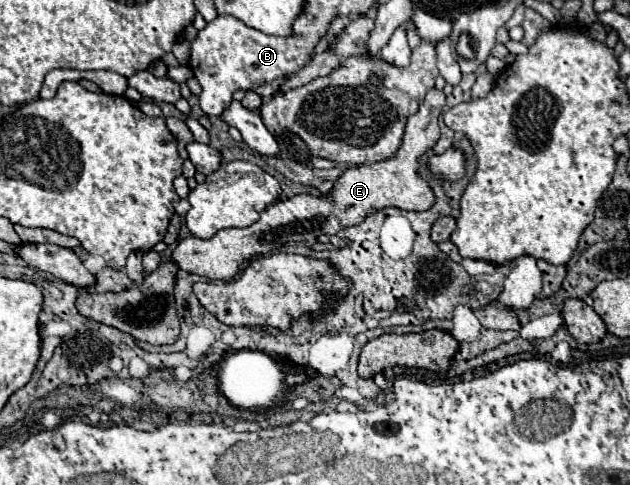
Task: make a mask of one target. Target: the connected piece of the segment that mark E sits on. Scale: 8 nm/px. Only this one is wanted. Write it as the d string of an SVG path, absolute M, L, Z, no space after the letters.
M432 88L424 102L420 104L420 110L408 118L406 132L402 138L402 146L396 156L368 164L368 166L356 166L346 170L340 180L336 182L336 190L330 196L310 196L310 194L298 194L288 200L274 202L270 208L266 208L260 214L260 220L246 226L246 228L226 228L220 230L210 240L200 240L194 236L182 238L178 246L172 250L172 262L190 274L198 274L210 280L230 280L240 270L240 264L244 260L250 260L258 254L268 254L274 250L280 250L284 242L302 242L302 240L314 240L322 234L338 234L342 228L358 224L368 214L382 210L386 206L396 206L402 210L428 210L434 204L434 194L426 180L418 176L418 158L428 148L432 148L440 136L438 118L446 106L446 96L442 90Z

